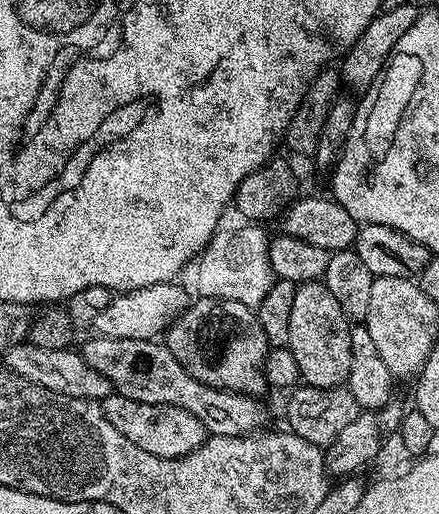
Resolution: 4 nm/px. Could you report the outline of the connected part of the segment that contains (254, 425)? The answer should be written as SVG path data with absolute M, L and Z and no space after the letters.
M95 335L81 346L83 359L89 367L101 373L111 382L112 392L124 395L133 401L145 401L149 405L173 405L193 413L197 421L212 435L246 435L254 433L264 426L267 411L263 408L263 399L254 395L242 395L236 391L217 389L197 381L173 357L166 342L149 339L122 339Z

